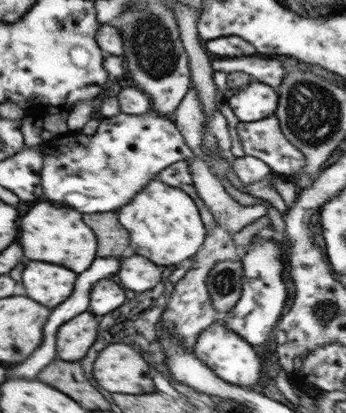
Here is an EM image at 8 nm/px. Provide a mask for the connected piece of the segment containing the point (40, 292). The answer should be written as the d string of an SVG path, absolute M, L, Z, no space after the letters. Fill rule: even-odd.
M28 261L22 283L30 299L54 309L72 295L76 277L78 275L74 271L68 271L66 267Z

